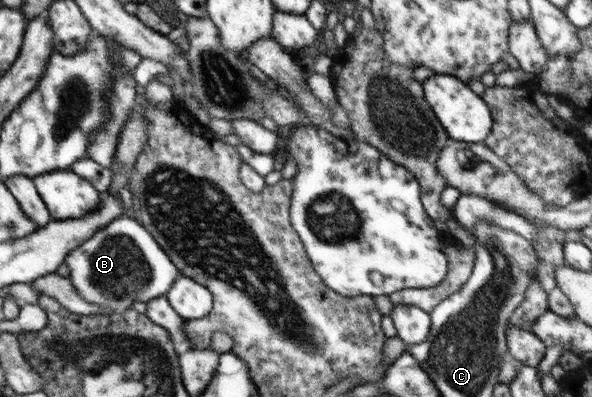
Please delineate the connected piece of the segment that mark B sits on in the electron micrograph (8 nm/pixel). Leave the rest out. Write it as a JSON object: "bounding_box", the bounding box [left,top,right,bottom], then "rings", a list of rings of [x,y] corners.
{"bounding_box":[64,214,180,313],"rings":[[[125,214],[72,249],[64,262],[69,267],[75,292],[85,302],[119,313],[132,308],[135,302],[146,305],[150,300],[166,296],[180,275],[179,268],[151,232],[137,219]]]}

